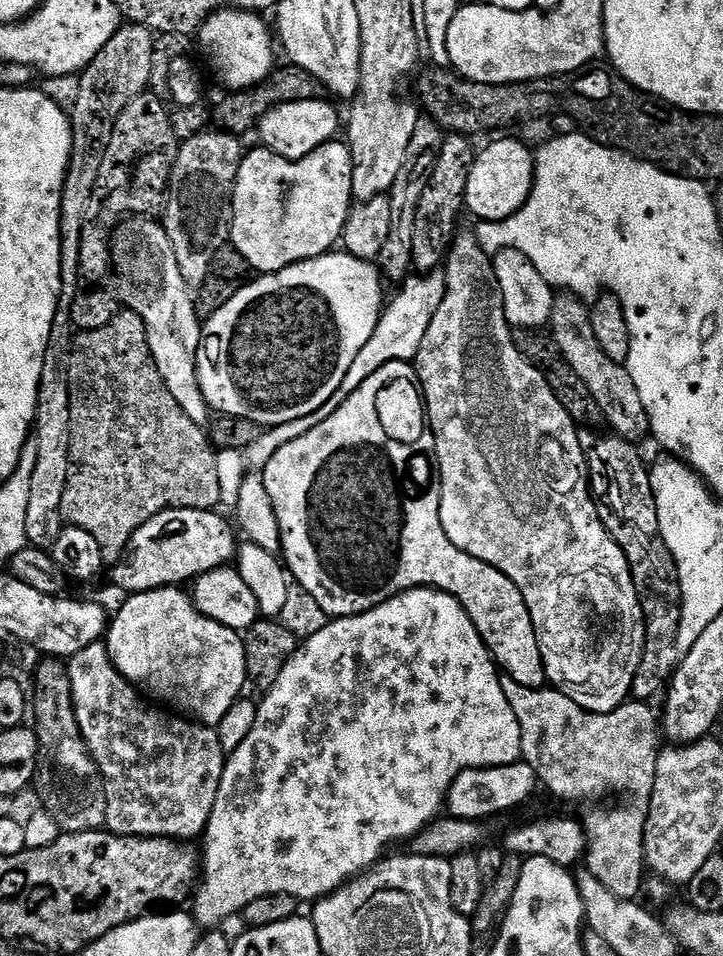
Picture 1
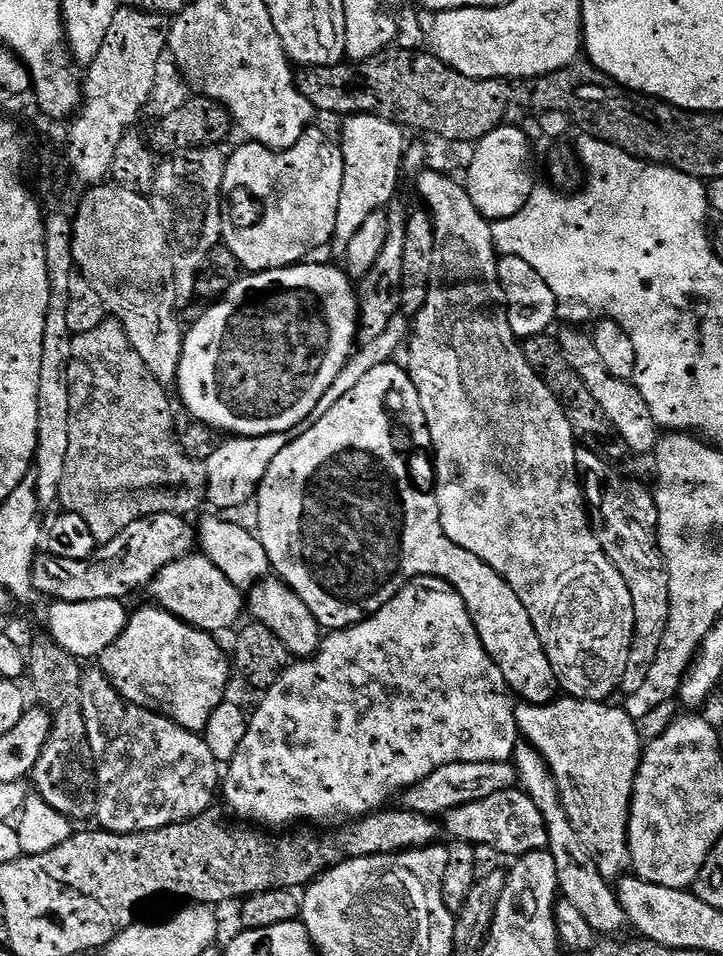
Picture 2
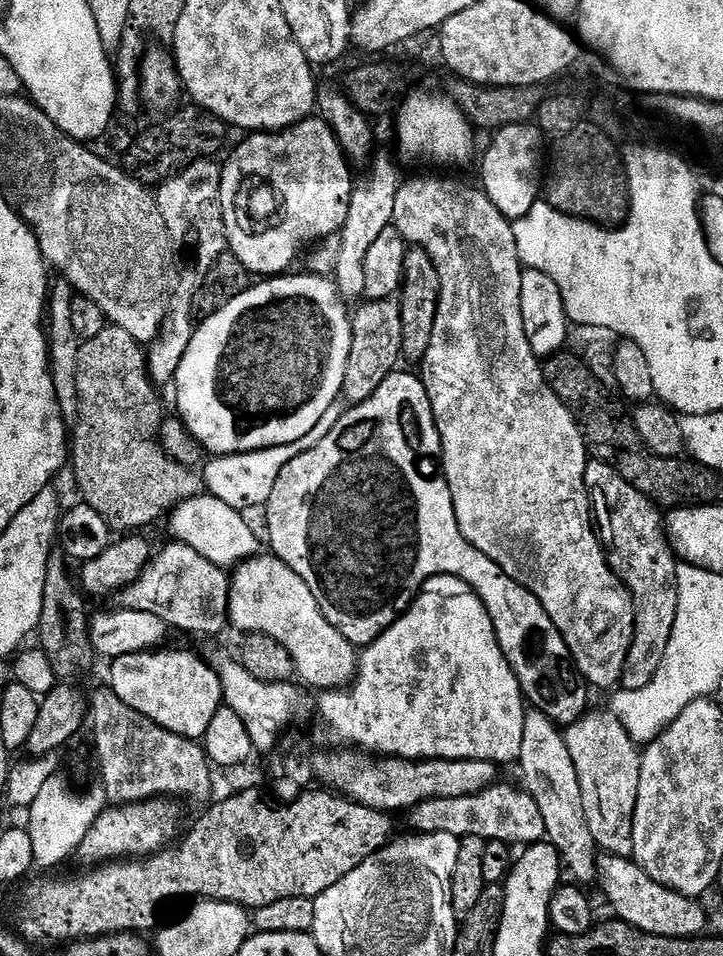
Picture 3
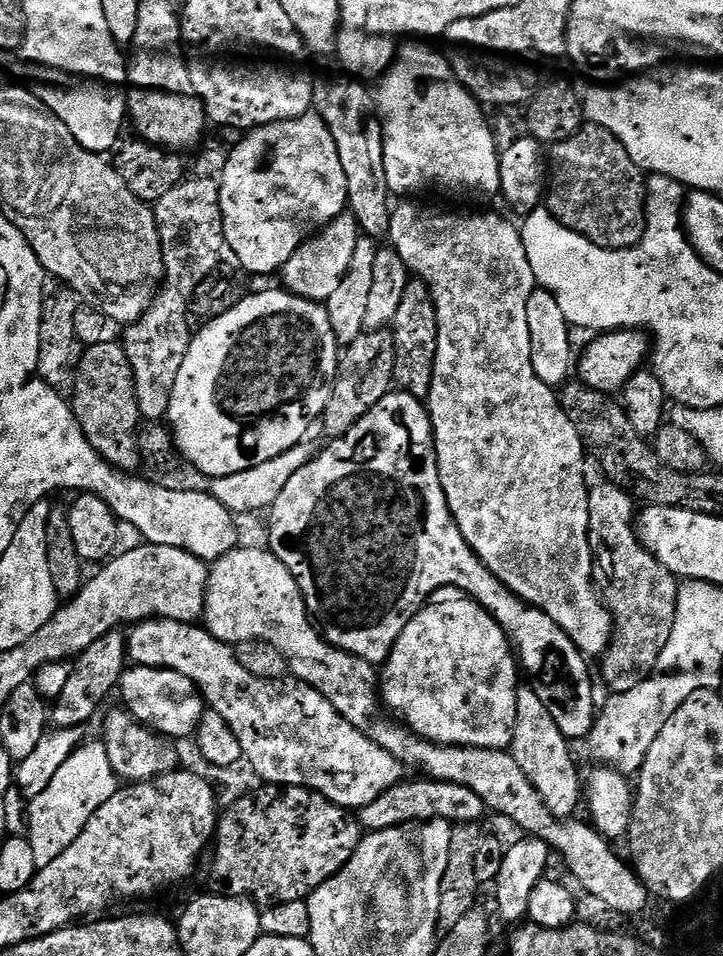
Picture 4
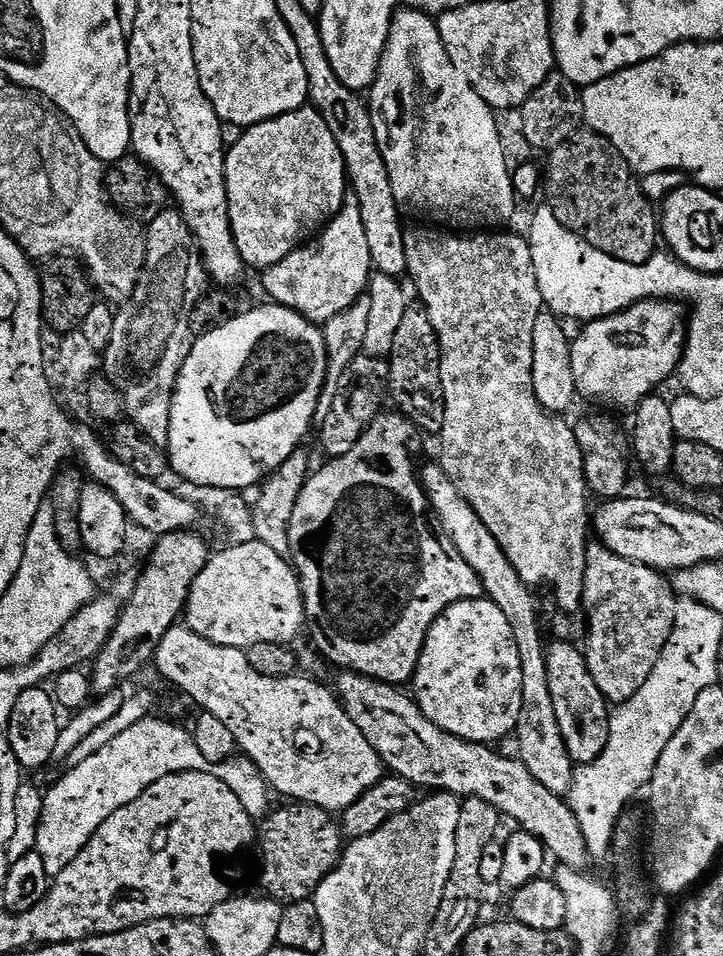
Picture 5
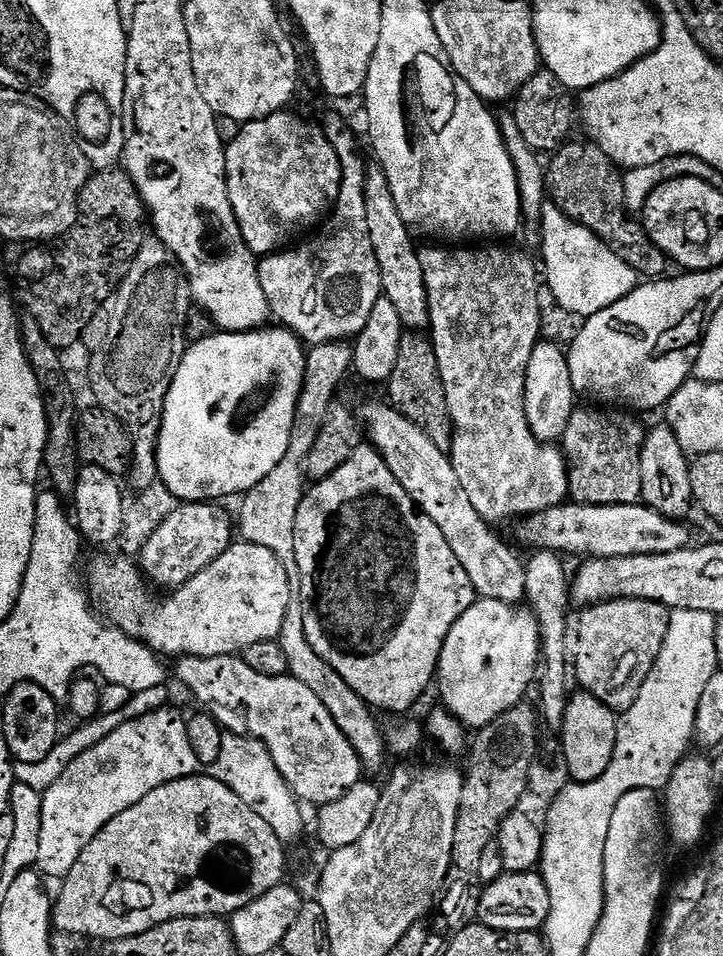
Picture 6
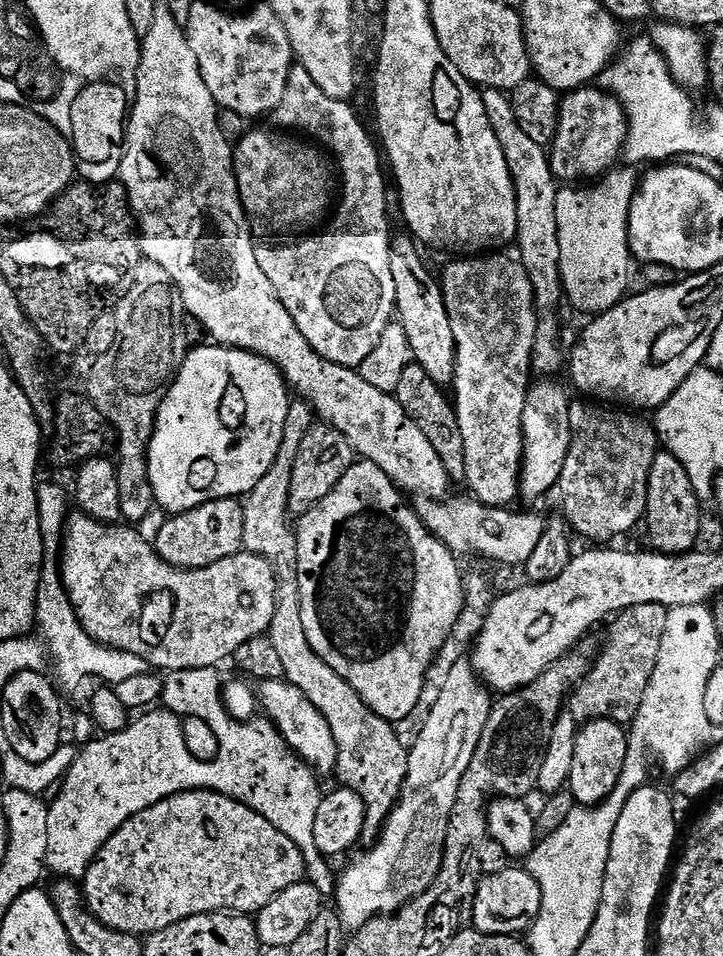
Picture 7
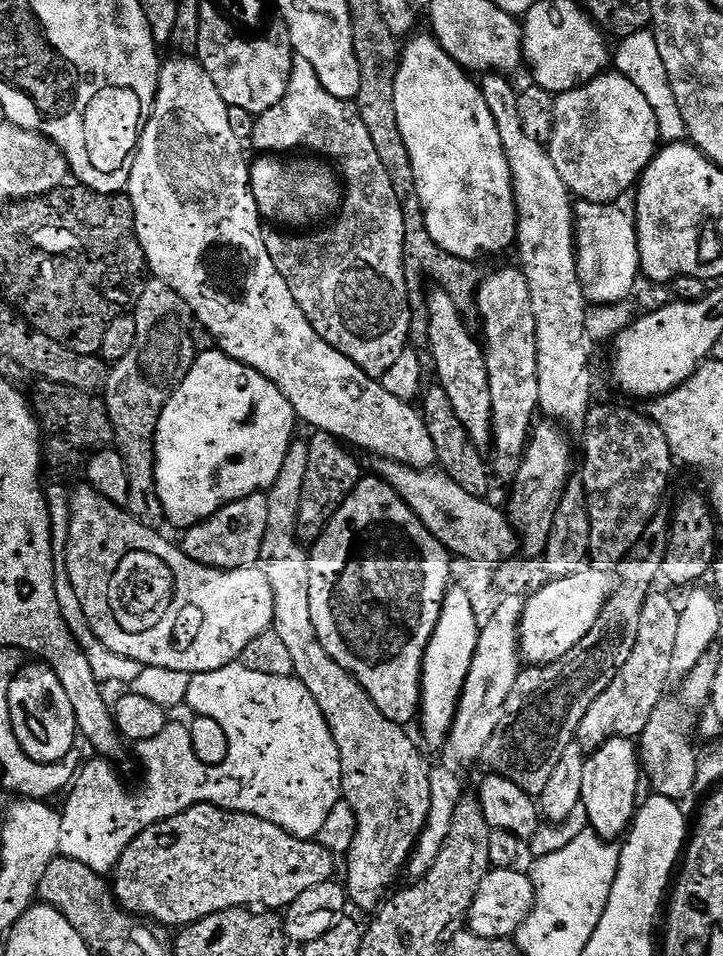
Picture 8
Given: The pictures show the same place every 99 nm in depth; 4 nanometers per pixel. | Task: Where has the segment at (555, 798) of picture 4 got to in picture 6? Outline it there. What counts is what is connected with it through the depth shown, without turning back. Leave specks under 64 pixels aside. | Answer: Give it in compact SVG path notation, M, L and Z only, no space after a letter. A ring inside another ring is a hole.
M388 402L366 405L362 424L372 447L384 455L384 461L417 508L431 518L446 542L450 542L450 550L462 562L462 570L466 570L477 597L519 605L526 597L525 561L519 560L515 550L492 529L495 527L474 510L466 490L462 490L462 482L458 482L458 474L454 474L451 455L440 450L415 421L404 417Z

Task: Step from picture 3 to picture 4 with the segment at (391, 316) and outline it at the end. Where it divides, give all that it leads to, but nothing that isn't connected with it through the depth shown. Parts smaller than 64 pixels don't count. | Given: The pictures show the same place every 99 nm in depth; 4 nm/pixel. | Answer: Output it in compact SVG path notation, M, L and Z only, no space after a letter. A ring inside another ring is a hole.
M388 330L367 331L345 347L336 370L333 387L320 418L325 437L336 439L344 436L382 398L388 396L394 386L395 354L394 336Z

